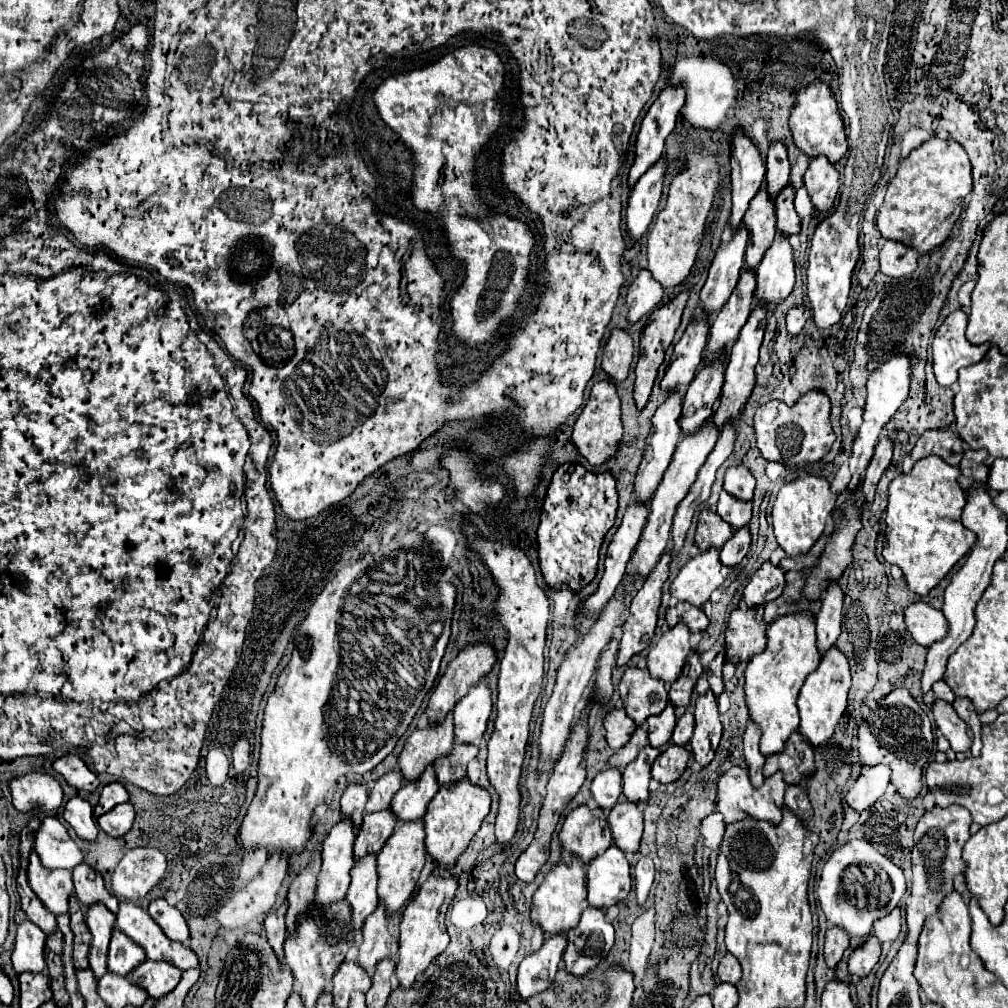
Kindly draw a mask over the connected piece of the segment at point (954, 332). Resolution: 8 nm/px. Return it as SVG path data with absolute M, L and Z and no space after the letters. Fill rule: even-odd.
M958 309L944 319L944 323L938 327L934 335L932 341L934 375L942 387L954 385L958 379L958 369L982 361L982 357L990 349L988 343L978 347L968 343L964 335L966 325L968 325L968 315L962 309Z

